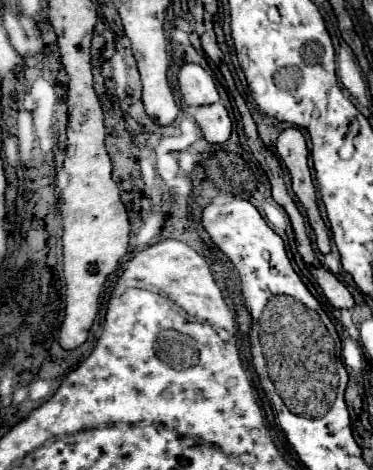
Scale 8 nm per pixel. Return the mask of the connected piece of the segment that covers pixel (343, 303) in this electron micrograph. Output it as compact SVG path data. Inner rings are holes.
M310 267L312 277L316 279L316 283L320 285L320 289L324 291L328 303L336 309L350 309L354 307L354 299L348 293L348 289L324 267Z

